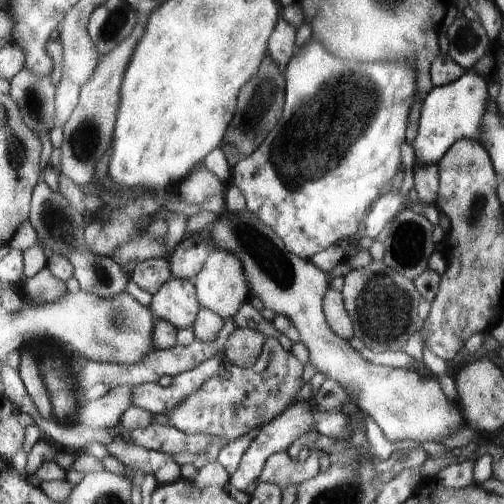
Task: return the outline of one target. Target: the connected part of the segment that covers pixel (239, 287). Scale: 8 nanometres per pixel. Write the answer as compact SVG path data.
M220 248L210 251L204 268L200 270L193 284L197 288L197 298L201 307L222 315L222 318L232 318L248 296L244 264L235 253Z

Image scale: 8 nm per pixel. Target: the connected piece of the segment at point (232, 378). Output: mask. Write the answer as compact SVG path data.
M268 337L265 342L265 349L262 350L261 356L254 366L239 366L230 364L230 362L222 361L222 366L218 370L218 375L212 376L210 380L206 380L198 390L184 398L184 402L176 408L172 408L168 412L168 420L170 424L184 434L208 434L212 436L220 436L228 442L235 441L240 436L250 432L256 426L262 426L264 422L272 422L272 418L276 418L282 410L288 408L288 404L292 404L290 400L298 394L300 386L304 386L302 374L302 364L292 356L290 352L286 352L278 340Z

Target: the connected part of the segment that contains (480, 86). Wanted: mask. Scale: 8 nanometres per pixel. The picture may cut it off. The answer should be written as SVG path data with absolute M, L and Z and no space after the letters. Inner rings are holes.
M465 70L457 81L449 85L434 87L422 105L418 126L415 128L417 135L411 144L416 161L437 164L457 141L479 141L482 138L482 120L486 118L488 99L488 84L475 70Z

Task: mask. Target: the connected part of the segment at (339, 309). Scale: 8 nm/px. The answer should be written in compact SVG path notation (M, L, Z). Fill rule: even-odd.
M330 286L325 294L324 302L325 318L329 325L333 327L334 334L338 334L344 340L353 342L353 320L350 319L349 312L346 310L345 300L341 292Z

